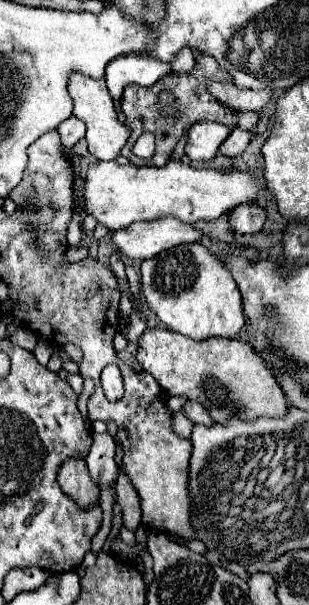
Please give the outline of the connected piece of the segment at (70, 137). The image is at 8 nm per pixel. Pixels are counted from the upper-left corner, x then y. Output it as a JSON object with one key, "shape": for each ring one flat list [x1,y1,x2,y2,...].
{"shape":[[70,116,68,120,60,122,58,132,60,132,62,144,64,144,66,148,72,148,78,140,82,140,82,138,84,138,84,134,86,134,86,126,84,126,84,122,82,122,80,118]]}

